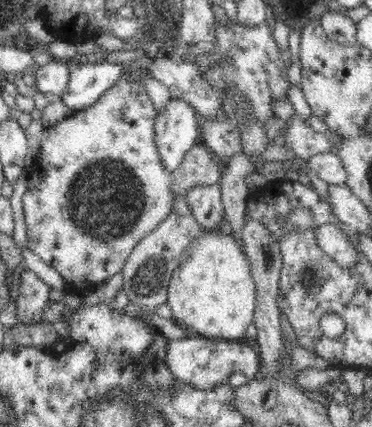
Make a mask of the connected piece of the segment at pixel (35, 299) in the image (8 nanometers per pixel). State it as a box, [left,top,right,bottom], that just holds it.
[16,268,51,325]

